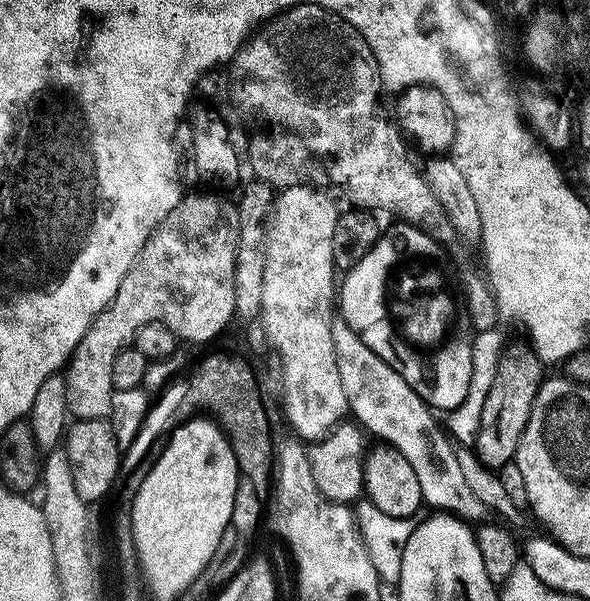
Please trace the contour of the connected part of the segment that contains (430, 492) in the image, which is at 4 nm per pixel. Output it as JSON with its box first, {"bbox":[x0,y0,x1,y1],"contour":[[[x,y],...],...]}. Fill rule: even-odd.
{"bbox":[332,319,490,523],"contour":[[[342,319],[332,322],[334,355],[338,359],[338,375],[342,375],[342,387],[346,387],[346,399],[351,416],[361,429],[377,437],[377,442],[392,446],[414,467],[418,484],[422,486],[425,506],[432,511],[451,515],[469,523],[483,522],[490,511],[466,487],[460,458],[449,434],[436,426],[437,414],[418,394],[392,370]]]}

